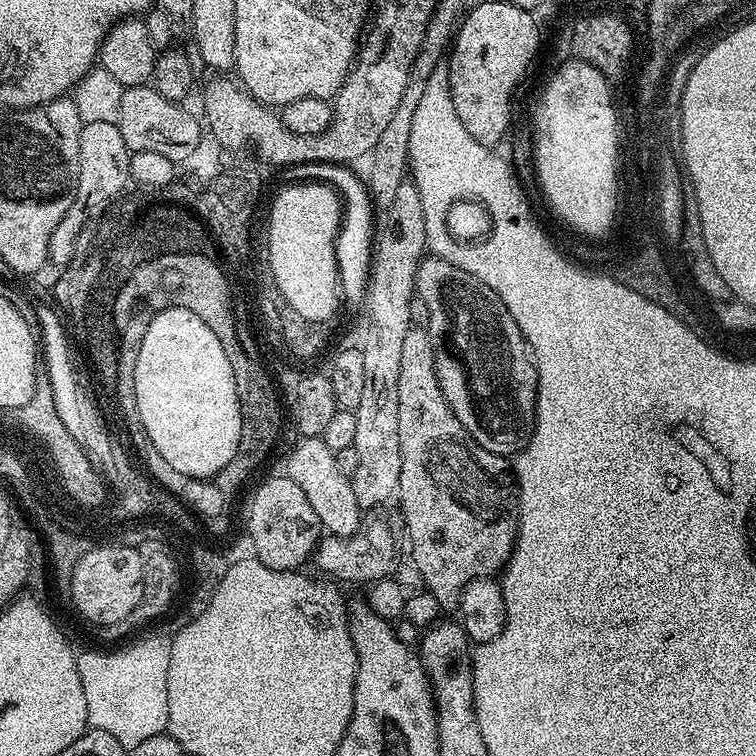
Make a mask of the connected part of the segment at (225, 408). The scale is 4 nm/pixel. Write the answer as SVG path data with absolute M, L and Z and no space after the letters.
M182 307L160 309L140 337L140 349L134 352L136 365L132 368L130 392L135 399L142 426L150 442L154 442L154 450L158 450L158 454L162 454L162 458L166 458L174 470L182 470L182 474L187 476L210 478L215 472L220 472L230 458L234 458L244 425L230 358L226 358L222 342L214 338L214 330L210 330L210 326L206 326L198 314L190 314L190 310Z

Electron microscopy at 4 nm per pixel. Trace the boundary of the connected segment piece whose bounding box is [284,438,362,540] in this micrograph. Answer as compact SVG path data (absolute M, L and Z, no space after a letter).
M308 438L303 443L305 447L298 447L296 452L289 456L284 475L296 486L301 487L302 494L306 495L306 500L314 509L314 514L318 515L321 527L327 533L329 531L336 535L333 537L347 539L362 526L362 519L360 520L362 506L354 494L352 481L338 469L335 453L332 453L322 440Z

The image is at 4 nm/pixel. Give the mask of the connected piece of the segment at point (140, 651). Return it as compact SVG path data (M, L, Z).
M166 635L150 636L128 648L124 648L118 652L80 652L77 655L76 665L78 666L79 677L82 680L83 694L86 697L86 706L88 714L89 727L106 731L114 738L118 739L120 745L126 750L131 750L134 746L141 745L147 738L161 735L168 727L169 720L169 690L166 689L166 682L169 681L169 664L170 650L172 649L172 641Z

